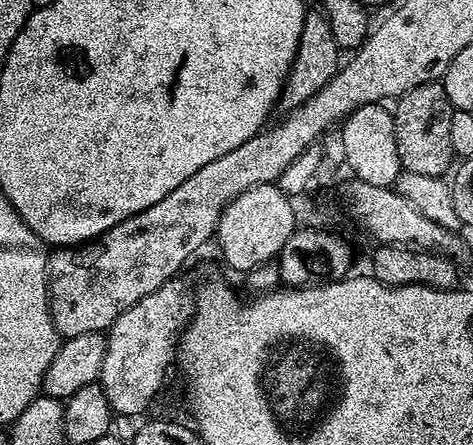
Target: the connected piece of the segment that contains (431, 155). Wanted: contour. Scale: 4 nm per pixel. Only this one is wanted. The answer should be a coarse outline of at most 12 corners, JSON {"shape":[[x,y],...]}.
{"shape":[[443,81],[395,99],[404,170],[435,178],[454,162]]}

